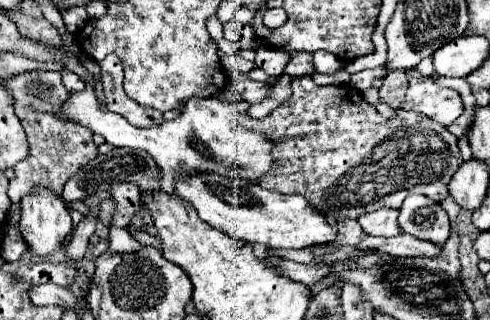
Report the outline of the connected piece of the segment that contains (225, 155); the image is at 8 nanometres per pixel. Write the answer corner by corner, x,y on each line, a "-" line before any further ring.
86,85
83,92
71,94
59,108
57,116
75,124
89,128
95,134
101,134
105,142
111,146
127,146
139,148
153,156
157,166
163,170
161,190
173,192
173,178
177,172
217,172
227,178
245,178
249,182
257,182
271,166
271,142
265,136
249,130
237,130
235,116
239,112
247,112
249,102
241,100
237,104
219,102
217,98
191,98
187,100
183,112
173,118
165,120
159,126
151,128
137,128
131,126
123,116
107,110
95,96
94,88

